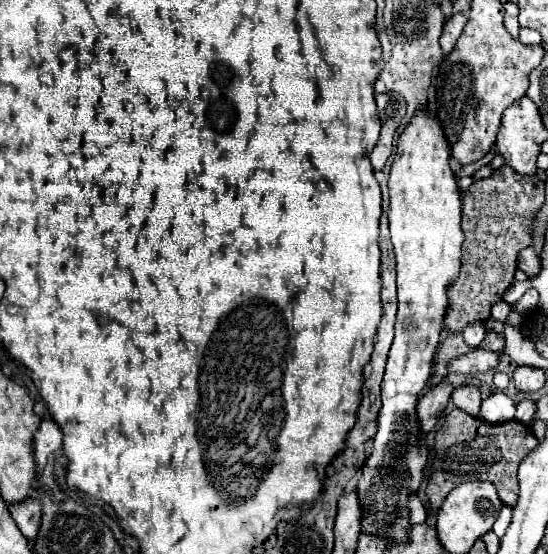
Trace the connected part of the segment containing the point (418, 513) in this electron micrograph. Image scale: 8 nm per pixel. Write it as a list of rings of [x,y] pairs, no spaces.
[[[417,493],[409,495],[409,501],[407,501],[407,509],[409,509],[409,523],[411,525],[419,525],[419,523],[425,523],[425,517],[427,517],[427,511],[419,499]]]

